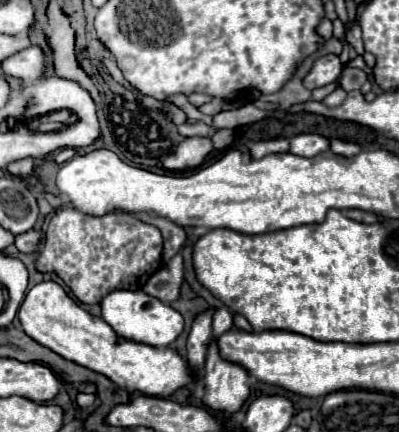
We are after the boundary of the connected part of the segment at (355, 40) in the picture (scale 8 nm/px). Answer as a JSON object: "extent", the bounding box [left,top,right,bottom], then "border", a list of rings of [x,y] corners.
{"extent":[346,28,364,54],"border":[[[346,28],[346,40],[358,54],[364,54],[364,44],[362,44],[362,36],[358,28]]]}

